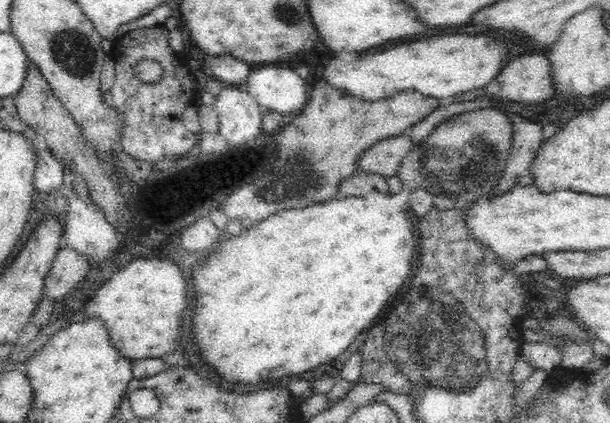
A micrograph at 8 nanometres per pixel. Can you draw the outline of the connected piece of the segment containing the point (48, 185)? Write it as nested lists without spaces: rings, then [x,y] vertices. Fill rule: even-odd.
[[[49,147],[45,150],[37,150],[35,153],[34,190],[38,193],[50,194],[63,184],[63,164],[54,156]]]

